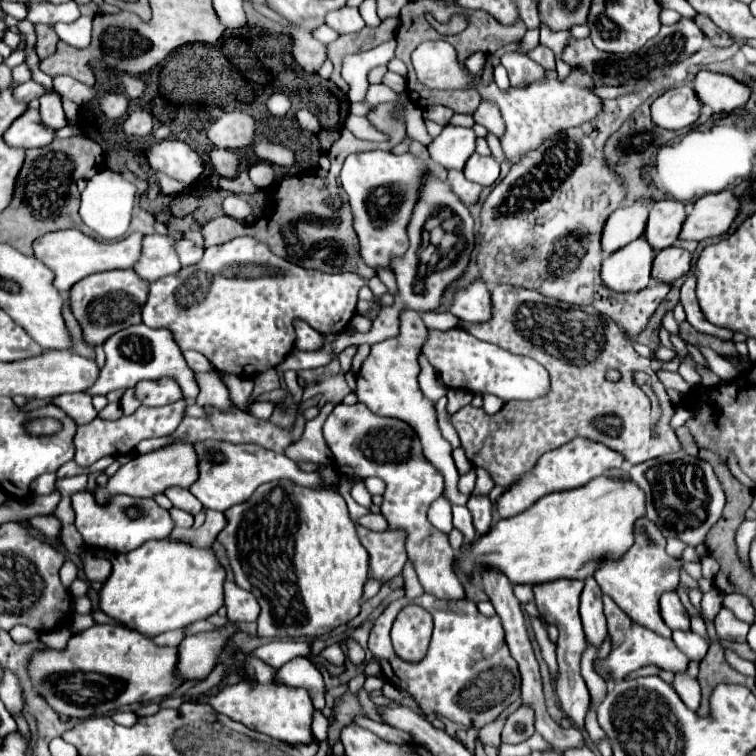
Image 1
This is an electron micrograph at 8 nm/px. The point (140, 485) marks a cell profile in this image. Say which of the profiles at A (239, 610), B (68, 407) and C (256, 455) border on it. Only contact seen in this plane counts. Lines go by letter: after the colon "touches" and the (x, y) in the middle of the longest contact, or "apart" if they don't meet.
A: apart
B: apart
C: touches (197, 465)

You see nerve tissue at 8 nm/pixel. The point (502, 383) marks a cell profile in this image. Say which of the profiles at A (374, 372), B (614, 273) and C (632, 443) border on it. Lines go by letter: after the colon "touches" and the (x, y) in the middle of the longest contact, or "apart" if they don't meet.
A: touches (424, 342)
B: apart
C: touches (515, 354)

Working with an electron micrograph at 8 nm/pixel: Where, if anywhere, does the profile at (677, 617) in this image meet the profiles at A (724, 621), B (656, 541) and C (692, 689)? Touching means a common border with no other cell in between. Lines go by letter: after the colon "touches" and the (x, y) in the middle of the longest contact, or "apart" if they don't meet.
A: apart
B: touches (659, 609)
C: apart

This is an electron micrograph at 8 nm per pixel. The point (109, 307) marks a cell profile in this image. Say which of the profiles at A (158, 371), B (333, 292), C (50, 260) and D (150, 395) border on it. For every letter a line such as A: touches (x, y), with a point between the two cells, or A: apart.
A: touches (121, 330)
B: touches (145, 302)
C: touches (97, 272)
D: apart

